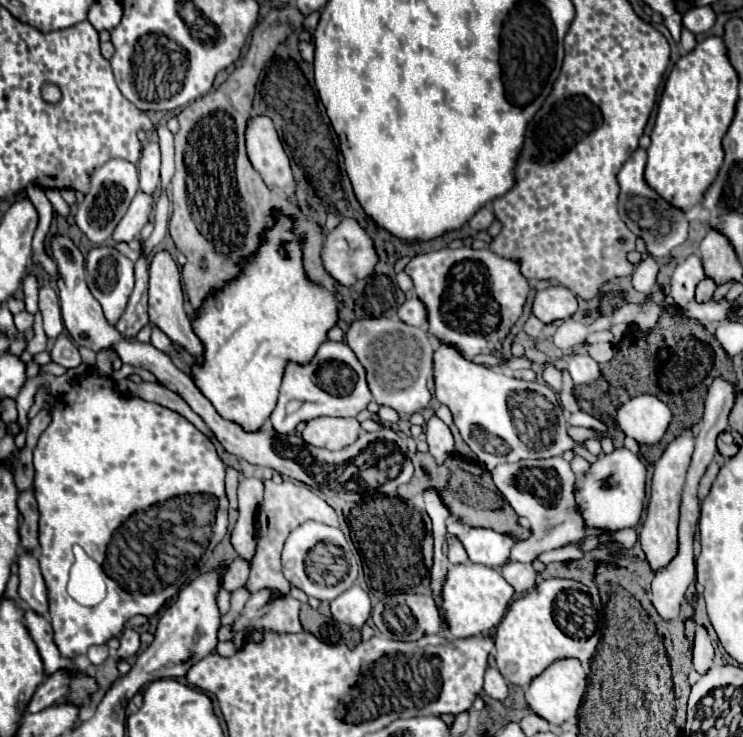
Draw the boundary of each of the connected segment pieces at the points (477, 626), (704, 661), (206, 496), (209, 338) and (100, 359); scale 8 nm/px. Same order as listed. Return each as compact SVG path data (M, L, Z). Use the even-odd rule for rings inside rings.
M457 564L445 574L439 608L443 610L449 634L455 638L469 638L493 630L501 622L511 598L513 588L497 570L483 564Z
M697 628L695 632L695 644L693 644L693 668L699 674L705 674L713 666L715 650L711 644L711 638L705 628Z
M87 370L83 376L79 376L73 382L71 392L63 394L57 398L53 410L53 420L45 428L45 432L39 436L39 442L33 450L33 464L35 464L35 498L39 504L39 564L41 564L41 574L49 590L49 616L51 616L51 626L53 626L53 640L65 658L75 658L79 654L85 654L89 646L93 644L107 644L109 638L119 636L123 632L123 626L129 618L135 614L143 616L153 616L159 612L159 608L173 598L173 594L179 592L181 584L185 586L187 582L187 558L189 564L197 564L197 556L211 556L213 548L221 542L221 538L227 532L227 496L225 496L225 464L219 458L213 442L199 432L191 422L187 422L183 416L177 412L163 408L155 402L145 402L145 400L135 400L135 398L125 398L123 394L115 392L113 384L109 378L101 378L95 370ZM79 544L99 566L103 572L111 578L107 580L107 596L103 602L99 602L97 608L85 608L77 604L65 590L69 580L69 568L74 559L73 546Z
M273 212L273 228L265 228L265 240L261 248L239 264L239 274L225 282L221 290L209 290L197 316L191 320L193 332L203 344L203 362L191 362L191 380L199 392L215 406L221 418L239 424L245 432L257 432L269 420L277 396L285 366L289 360L295 364L309 364L317 348L327 340L327 332L337 324L339 300L333 290L311 282L303 268L303 238L293 234L295 216Z
M103 348L99 352L95 352L95 370L101 372L101 376L109 376L113 374L111 362L117 358L117 352L113 352L113 348Z

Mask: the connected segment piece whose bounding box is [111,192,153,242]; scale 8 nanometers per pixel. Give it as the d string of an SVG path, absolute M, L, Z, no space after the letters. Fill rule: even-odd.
M137 192L137 196L133 198L127 214L115 226L111 238L115 242L131 242L133 238L137 238L139 232L141 232L141 228L145 226L145 222L151 216L151 210L153 210L153 196Z

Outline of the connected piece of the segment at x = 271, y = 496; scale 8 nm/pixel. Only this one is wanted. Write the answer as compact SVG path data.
M265 480L265 500L259 508L257 518L265 520L265 534L257 534L257 552L253 554L251 560L251 574L249 580L245 582L245 588L255 594L263 588L271 590L277 596L285 596L291 590L291 584L285 580L283 572L281 572L281 546L285 542L285 538L289 536L289 532L293 528L297 528L299 524L307 522L307 520L315 520L315 522L323 522L327 526L337 526L337 514L335 510L317 494L313 494L305 484L295 484L291 480L283 480L281 484L275 484L273 480Z

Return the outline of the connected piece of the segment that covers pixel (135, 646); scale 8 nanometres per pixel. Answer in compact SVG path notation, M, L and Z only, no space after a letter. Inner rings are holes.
M125 628L123 636L119 638L119 648L117 648L117 658L119 660L125 660L125 658L131 658L139 652L139 634L133 630L133 628Z

